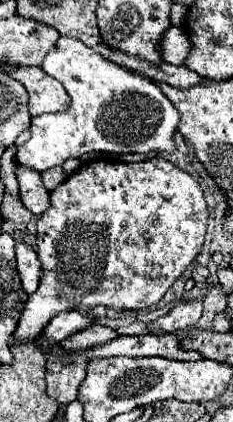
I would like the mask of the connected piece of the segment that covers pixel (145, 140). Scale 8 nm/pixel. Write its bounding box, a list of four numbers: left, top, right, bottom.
[17,37,179,173]

